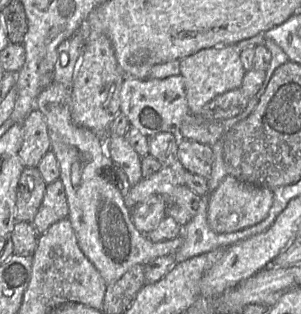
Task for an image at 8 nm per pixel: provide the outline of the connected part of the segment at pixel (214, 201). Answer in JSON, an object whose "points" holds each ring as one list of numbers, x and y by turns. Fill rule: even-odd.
{"points":[[226,175,210,195,207,210,208,224,214,232,221,234,251,227,266,218,273,204,273,198,272,190,267,187,252,185]]}

